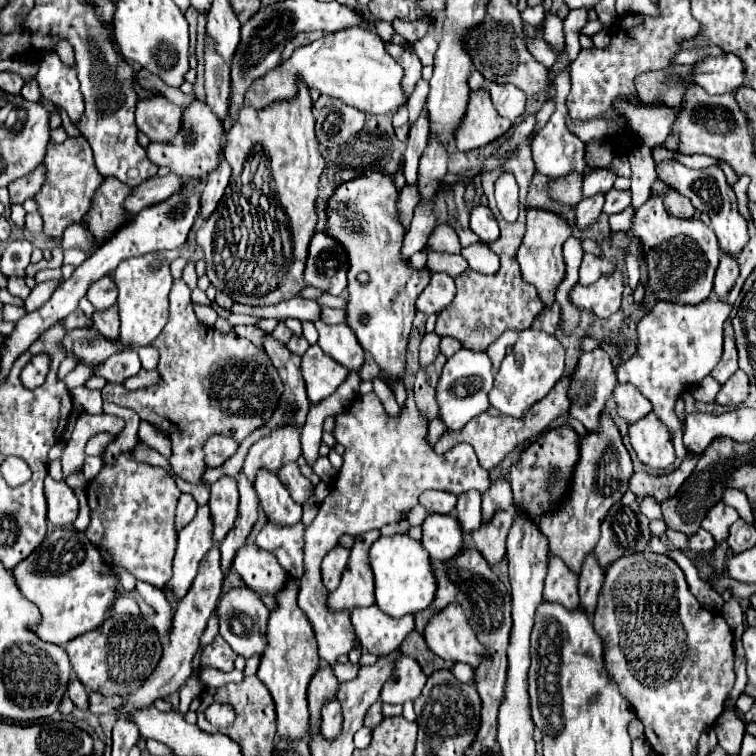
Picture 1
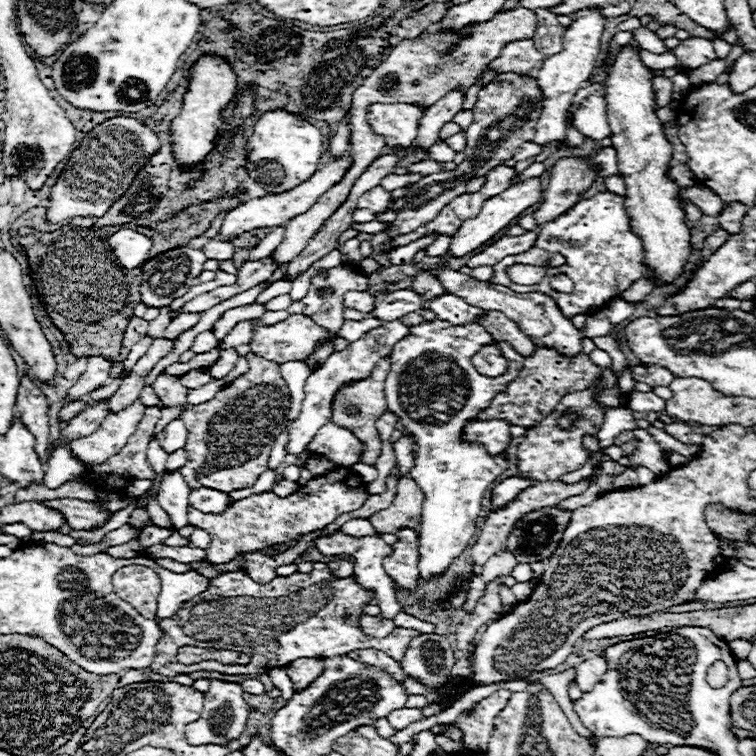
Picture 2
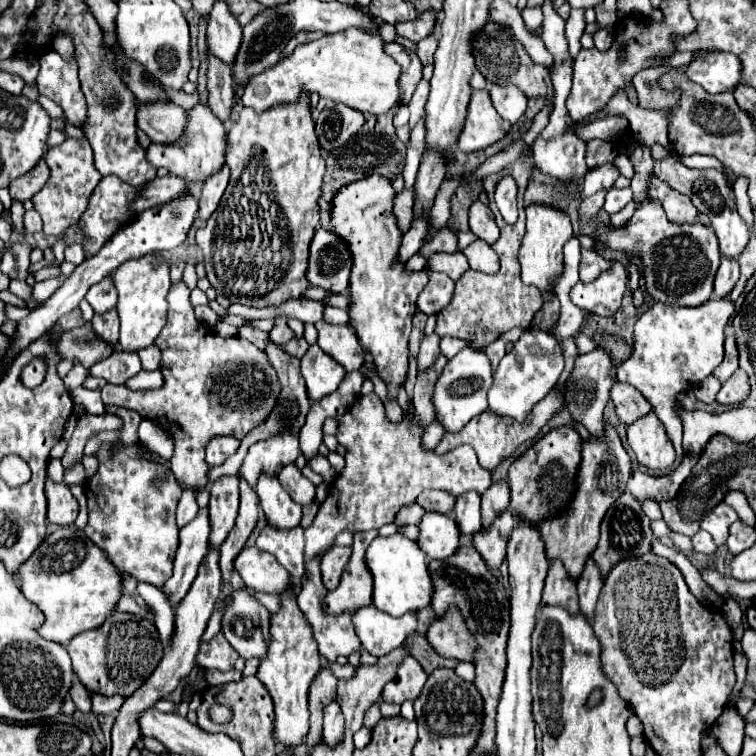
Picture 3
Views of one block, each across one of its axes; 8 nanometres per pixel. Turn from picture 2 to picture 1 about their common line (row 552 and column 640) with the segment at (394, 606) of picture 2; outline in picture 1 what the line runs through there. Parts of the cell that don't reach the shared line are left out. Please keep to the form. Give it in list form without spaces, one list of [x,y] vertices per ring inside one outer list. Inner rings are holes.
[[[708,298],[706,304],[696,304],[696,306],[680,306],[674,302],[658,302],[654,306],[652,312],[648,312],[640,322],[638,322],[638,352],[626,360],[624,364],[620,364],[618,372],[618,382],[620,384],[632,384],[636,386],[654,406],[654,414],[672,430],[672,438],[674,438],[674,449],[676,457],[683,460],[688,451],[682,440],[683,433],[680,432],[680,420],[674,414],[674,404],[678,400],[678,396],[688,388],[698,384],[702,378],[706,378],[712,368],[720,362],[722,356],[722,326],[724,320],[730,316],[732,306],[726,302],[720,302],[716,298]]]

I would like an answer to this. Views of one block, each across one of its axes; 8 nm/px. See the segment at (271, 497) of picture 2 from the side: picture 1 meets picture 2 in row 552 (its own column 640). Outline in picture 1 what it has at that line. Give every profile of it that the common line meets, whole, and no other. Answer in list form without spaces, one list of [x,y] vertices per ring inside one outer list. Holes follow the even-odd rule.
[[[650,196],[632,218],[632,234],[640,240],[640,250],[648,266],[648,284],[660,300],[678,304],[698,304],[712,292],[714,272],[718,268],[720,248],[716,234],[698,218],[682,220],[670,216],[660,196]]]

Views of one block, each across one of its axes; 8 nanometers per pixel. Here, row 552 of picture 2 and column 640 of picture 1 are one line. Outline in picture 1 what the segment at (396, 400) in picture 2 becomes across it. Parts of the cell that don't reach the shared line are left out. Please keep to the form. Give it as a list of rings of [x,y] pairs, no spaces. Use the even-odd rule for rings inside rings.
[[[652,412],[630,424],[630,444],[638,458],[654,470],[668,468],[676,460],[672,434]]]

